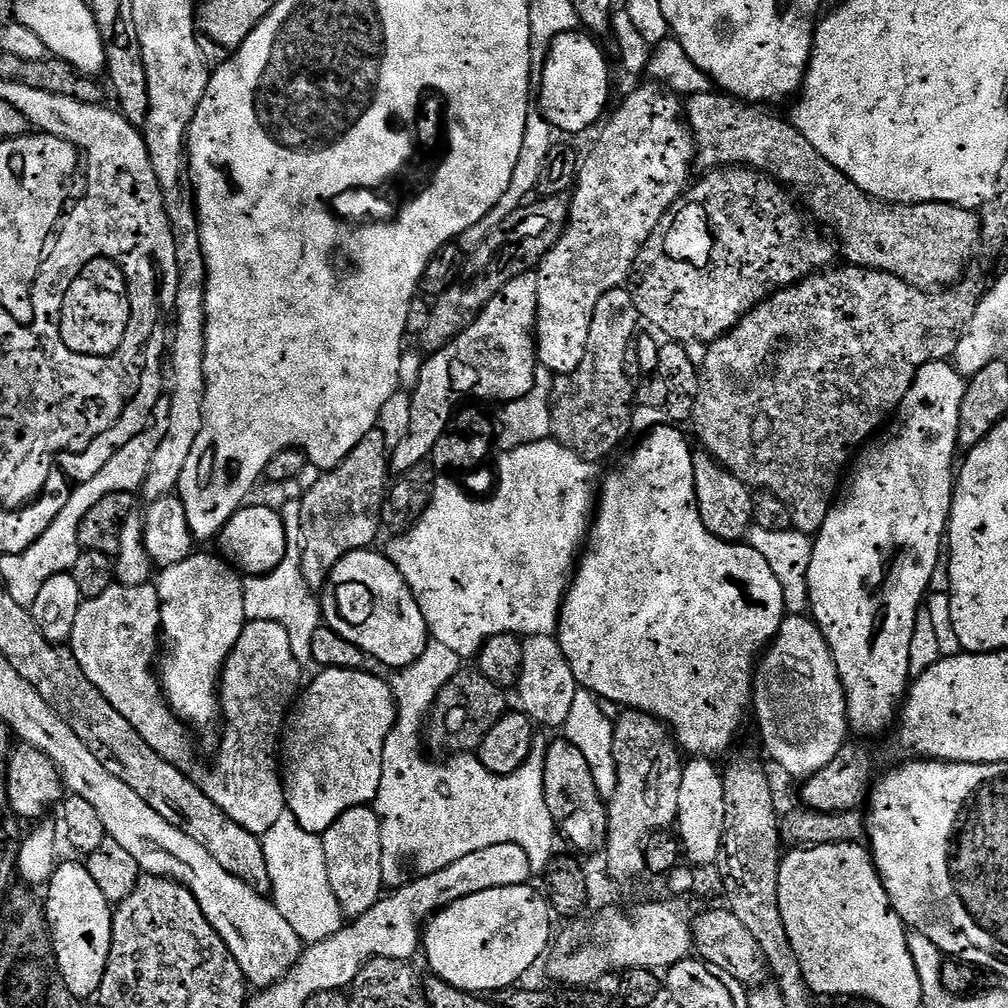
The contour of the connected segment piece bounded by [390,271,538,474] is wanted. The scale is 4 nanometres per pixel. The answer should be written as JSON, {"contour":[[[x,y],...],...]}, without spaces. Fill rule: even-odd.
{"contour":[[[535,271],[524,272],[518,278],[514,278],[510,282],[506,282],[506,286],[502,286],[502,290],[496,297],[482,309],[476,321],[474,321],[469,328],[462,334],[458,334],[458,338],[454,338],[442,350],[431,353],[427,357],[428,361],[420,368],[420,377],[416,380],[416,389],[411,389],[410,395],[412,398],[412,405],[410,406],[410,430],[406,430],[406,438],[402,438],[402,442],[398,442],[396,448],[391,449],[390,452],[390,468],[393,473],[399,474],[410,470],[414,466],[425,463],[431,457],[434,446],[438,442],[438,438],[442,438],[442,434],[446,430],[448,421],[452,419],[454,413],[457,411],[459,402],[463,396],[473,396],[476,400],[500,400],[499,402],[507,402],[509,400],[517,400],[522,398],[530,390],[530,386],[534,386],[534,374],[538,367],[536,358],[536,303],[538,302],[538,278]]]}

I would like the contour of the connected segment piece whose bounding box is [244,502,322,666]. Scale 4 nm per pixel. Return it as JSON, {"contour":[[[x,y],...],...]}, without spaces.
{"contour":[[[292,502],[282,508],[284,529],[288,539],[288,549],[280,565],[265,576],[249,576],[244,580],[244,597],[246,598],[246,614],[249,620],[262,622],[278,622],[290,634],[290,650],[294,650],[294,658],[302,666],[312,664],[310,641],[314,638],[314,630],[322,626],[322,604],[317,593],[302,578],[302,510],[299,503]]]}

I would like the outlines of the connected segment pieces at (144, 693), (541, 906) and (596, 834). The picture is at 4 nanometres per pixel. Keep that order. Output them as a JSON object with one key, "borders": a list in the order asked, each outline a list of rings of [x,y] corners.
{"borders":[[[[116,582],[110,590],[98,594],[98,598],[81,603],[74,618],[70,651],[78,666],[82,666],[82,674],[94,682],[102,698],[106,698],[106,702],[142,734],[144,741],[159,756],[180,766],[185,763],[183,760],[191,758],[192,744],[188,741],[189,729],[169,708],[154,671],[156,636],[158,640],[160,631],[160,595],[155,587],[125,588]]],[[[527,883],[482,890],[482,894],[470,894],[470,898],[462,898],[431,917],[422,932],[422,956],[428,959],[428,964],[432,967],[431,975],[464,992],[477,994],[495,994],[523,981],[520,979],[536,963],[541,963],[554,940],[554,913],[549,908],[547,899],[532,887],[531,883]]],[[[557,738],[551,745],[544,749],[544,797],[546,806],[554,818],[559,835],[564,836],[577,848],[575,851],[596,852],[603,849],[606,838],[608,837],[608,806],[605,797],[598,794],[598,788],[594,786],[594,776],[590,774],[590,766],[586,762],[586,757],[574,742],[563,738]]]]}

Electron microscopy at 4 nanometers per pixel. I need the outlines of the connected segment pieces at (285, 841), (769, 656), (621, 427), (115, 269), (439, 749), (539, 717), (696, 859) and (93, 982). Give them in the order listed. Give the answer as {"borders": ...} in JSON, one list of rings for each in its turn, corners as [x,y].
{"borders":[[[[284,811],[282,818],[266,830],[262,838],[266,854],[266,870],[270,870],[272,891],[270,899],[278,914],[290,922],[294,934],[305,945],[317,944],[334,934],[338,934],[344,916],[330,890],[330,878],[326,874],[326,854],[323,839],[317,833],[302,830],[294,814]]],[[[785,615],[782,626],[756,665],[752,677],[751,707],[754,716],[756,712],[756,724],[760,727],[760,736],[764,739],[764,748],[769,758],[788,776],[812,776],[822,770],[822,766],[830,766],[830,762],[834,762],[837,754],[844,749],[850,736],[848,700],[844,697],[844,687],[830,646],[815,620],[807,615]]],[[[621,286],[610,290],[606,294],[602,294],[602,298],[598,298],[598,306],[594,310],[594,318],[590,322],[590,334],[586,342],[586,354],[582,358],[582,362],[578,366],[578,370],[574,370],[569,376],[556,376],[552,381],[552,436],[559,440],[560,443],[566,445],[570,450],[574,450],[580,457],[589,462],[600,462],[603,456],[608,456],[620,443],[624,440],[624,435],[630,432],[630,407],[628,408],[628,380],[624,377],[624,359],[629,359],[630,345],[633,343],[634,337],[637,335],[638,329],[638,313],[636,304],[632,301],[631,291],[627,287]]],[[[102,258],[84,266],[66,291],[56,315],[59,337],[68,350],[104,359],[109,359],[125,347],[124,334],[128,320],[130,302],[126,278],[117,262]]],[[[461,670],[442,686],[436,695],[426,721],[426,744],[436,754],[472,754],[479,749],[482,738],[490,734],[494,722],[504,717],[505,689],[499,688],[490,678],[483,676],[478,670]]],[[[555,635],[530,636],[523,643],[518,683],[519,707],[537,725],[545,724],[548,728],[563,729],[566,718],[570,718],[570,702],[574,691],[570,662],[566,662],[566,654],[562,654],[560,642]]],[[[692,758],[684,764],[682,786],[678,789],[678,814],[676,824],[682,852],[696,864],[715,865],[720,856],[722,834],[726,822],[726,798],[724,797],[724,778],[721,769],[715,768],[708,758]]],[[[57,863],[52,876],[46,885],[46,911],[48,914],[48,926],[52,929],[52,945],[56,951],[58,970],[66,982],[66,990],[77,1001],[88,1000],[99,993],[102,986],[102,978],[106,974],[106,962],[110,958],[110,946],[112,945],[112,918],[113,905],[108,903],[106,894],[90,878],[90,870],[83,863],[64,864]]]]}

